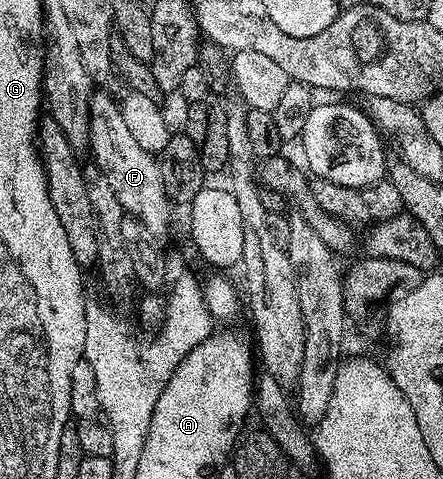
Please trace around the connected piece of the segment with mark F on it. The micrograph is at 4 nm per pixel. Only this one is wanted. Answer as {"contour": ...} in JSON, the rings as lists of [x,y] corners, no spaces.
{"contour":[[[97,92],[90,100],[89,146],[91,151],[93,150],[94,160],[97,161],[94,162],[96,169],[100,170],[101,175],[107,180],[111,192],[115,192],[119,204],[123,204],[125,211],[132,217],[138,218],[156,238],[164,239],[166,237],[165,233],[169,230],[171,203],[163,184],[160,161],[147,148],[143,148],[143,144],[139,140],[135,140],[131,128],[127,128],[127,120],[116,97],[113,99],[109,94]]]}

